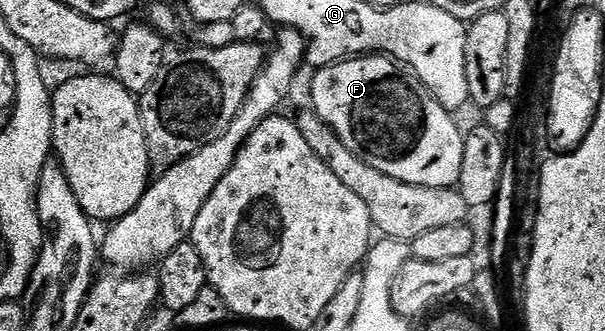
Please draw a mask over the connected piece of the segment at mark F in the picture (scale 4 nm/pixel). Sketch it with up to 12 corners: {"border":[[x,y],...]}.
{"border":[[386,55],[315,69],[310,108],[369,167],[458,186],[464,130]]}

